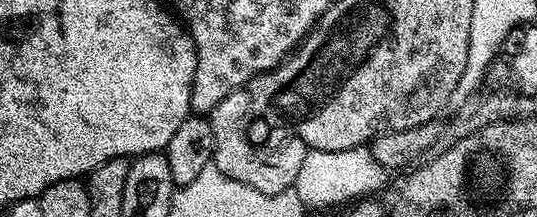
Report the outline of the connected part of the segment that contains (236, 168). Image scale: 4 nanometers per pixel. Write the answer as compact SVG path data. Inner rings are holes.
M247 89L230 92L230 96L226 96L210 111L214 132L214 165L230 180L238 180L263 194L277 194L293 189L301 165L309 152L308 145L300 138L289 138L279 146L256 146L246 133L246 119L249 114L250 99Z

